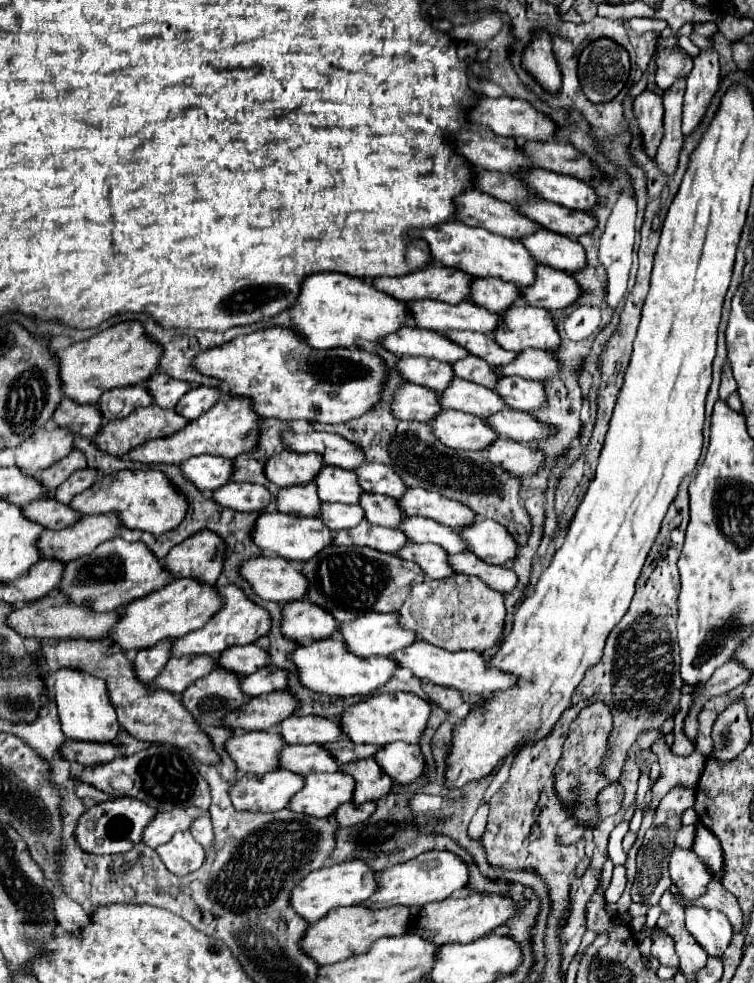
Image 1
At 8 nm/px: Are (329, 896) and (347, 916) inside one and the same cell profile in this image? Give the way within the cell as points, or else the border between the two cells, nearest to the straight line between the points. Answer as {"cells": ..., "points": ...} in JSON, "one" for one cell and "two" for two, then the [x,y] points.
{"cells":"two","points":[[311,924],[320,921],[321,918],[324,918],[334,909],[364,904]]}

